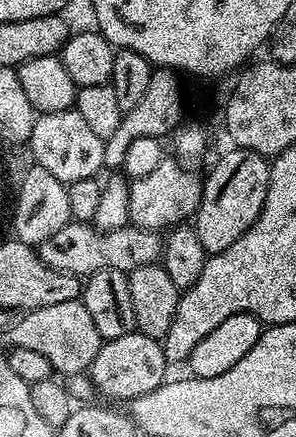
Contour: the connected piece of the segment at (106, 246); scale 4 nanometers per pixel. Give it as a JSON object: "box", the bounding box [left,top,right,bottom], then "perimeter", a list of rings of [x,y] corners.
{"box":[37,221,164,276],"perimeter":[[[69,221],[65,228],[53,232],[49,240],[39,243],[37,253],[49,268],[80,276],[90,276],[98,270],[130,272],[150,262],[158,263],[163,253],[164,239],[154,230],[142,230],[130,224],[116,230],[97,230],[94,225]]]}

